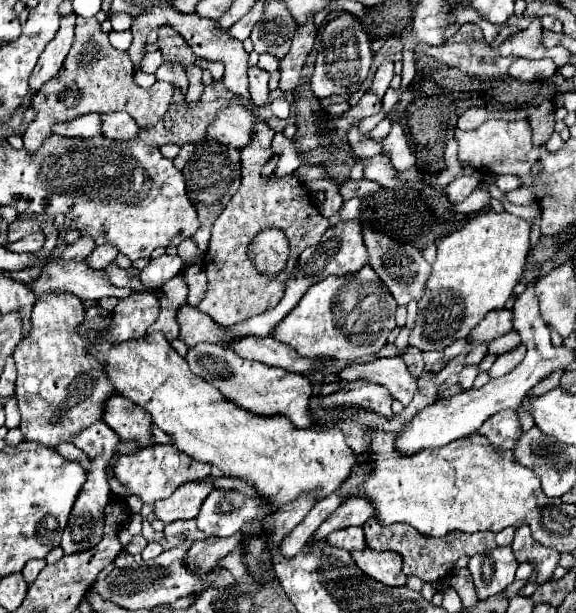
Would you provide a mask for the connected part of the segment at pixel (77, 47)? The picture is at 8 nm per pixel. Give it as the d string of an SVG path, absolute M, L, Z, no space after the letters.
M77 16L75 42L63 62L63 68L31 98L35 120L23 134L25 150L37 152L41 144L53 134L53 124L69 122L89 112L127 112L139 124L139 128L151 128L167 114L173 94L175 86L169 82L155 82L151 88L139 88L133 82L133 64L127 52L121 52L109 44L107 34L101 30L95 18Z

